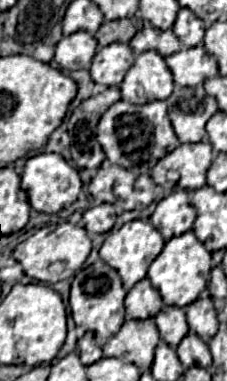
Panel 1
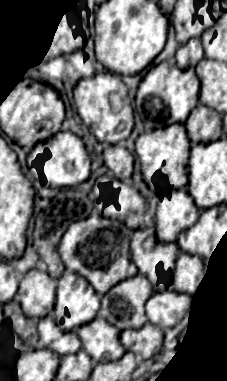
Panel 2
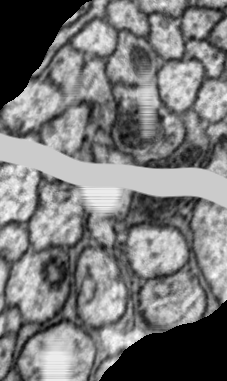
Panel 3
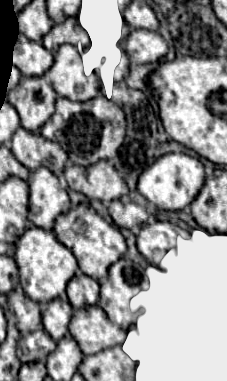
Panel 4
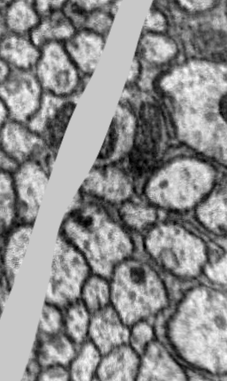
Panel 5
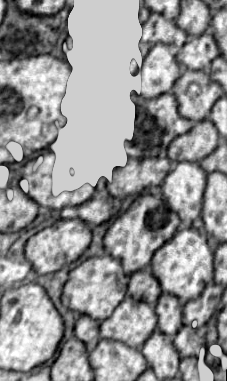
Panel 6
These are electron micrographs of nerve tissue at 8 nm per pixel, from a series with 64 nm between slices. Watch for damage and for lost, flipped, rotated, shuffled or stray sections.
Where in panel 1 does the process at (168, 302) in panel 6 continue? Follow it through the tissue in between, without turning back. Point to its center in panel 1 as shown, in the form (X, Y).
(170, 321)

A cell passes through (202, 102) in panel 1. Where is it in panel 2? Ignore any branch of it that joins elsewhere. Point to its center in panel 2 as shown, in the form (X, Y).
(121, 306)

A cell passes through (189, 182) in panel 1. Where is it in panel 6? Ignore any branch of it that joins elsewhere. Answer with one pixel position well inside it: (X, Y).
(197, 143)

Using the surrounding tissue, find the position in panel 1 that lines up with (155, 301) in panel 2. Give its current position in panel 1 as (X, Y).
(212, 128)

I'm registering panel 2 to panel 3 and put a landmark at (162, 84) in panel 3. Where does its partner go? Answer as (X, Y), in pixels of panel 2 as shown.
(92, 298)

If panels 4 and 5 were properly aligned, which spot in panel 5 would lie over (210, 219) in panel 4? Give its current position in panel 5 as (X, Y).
(215, 220)

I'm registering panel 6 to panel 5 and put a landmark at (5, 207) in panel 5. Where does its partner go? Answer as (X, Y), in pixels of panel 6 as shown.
(211, 210)

